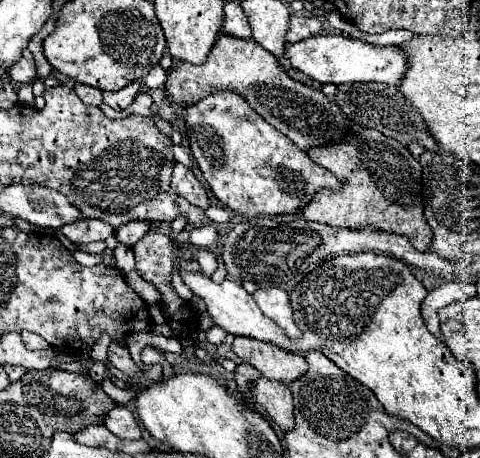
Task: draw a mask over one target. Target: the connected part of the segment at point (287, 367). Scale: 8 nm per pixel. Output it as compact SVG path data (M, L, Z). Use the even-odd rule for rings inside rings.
M234 337L232 351L252 367L260 369L268 379L292 383L306 373L308 363L298 353L288 353L272 343L258 341L252 337Z

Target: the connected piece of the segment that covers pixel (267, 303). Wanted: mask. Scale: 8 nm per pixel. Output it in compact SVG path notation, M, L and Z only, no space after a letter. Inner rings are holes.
M258 289L254 293L254 299L256 299L258 307L262 309L262 313L266 317L270 317L272 321L276 321L288 337L292 337L292 339L300 337L300 329L294 323L292 305L290 305L286 291L282 291L282 289Z

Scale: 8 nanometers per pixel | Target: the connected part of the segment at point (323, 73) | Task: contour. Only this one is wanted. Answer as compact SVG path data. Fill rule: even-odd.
M316 35L286 47L284 59L288 67L302 71L304 75L320 83L386 83L396 85L406 71L406 55L400 47L378 47L360 39L344 35Z

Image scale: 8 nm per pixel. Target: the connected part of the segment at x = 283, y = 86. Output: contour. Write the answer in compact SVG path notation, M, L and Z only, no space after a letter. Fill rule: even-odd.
M224 33L218 35L218 41L202 65L174 61L164 89L168 101L176 105L194 105L216 91L236 91L248 99L248 105L256 113L268 117L270 123L288 139L292 139L302 151L328 141L340 141L342 133L348 129L348 121L334 99L330 103L330 97L326 97L322 91L314 91L312 87L290 79L278 65L278 59L272 57L272 53L268 53L264 47L256 45L256 41L238 39Z

